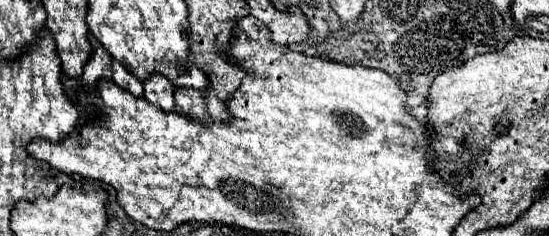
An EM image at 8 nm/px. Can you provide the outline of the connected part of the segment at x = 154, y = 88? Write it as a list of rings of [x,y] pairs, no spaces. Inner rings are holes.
[[[153,74],[149,80],[143,82],[145,88],[145,100],[159,106],[163,112],[173,112],[175,110],[175,98],[173,98],[173,84],[161,76]]]

